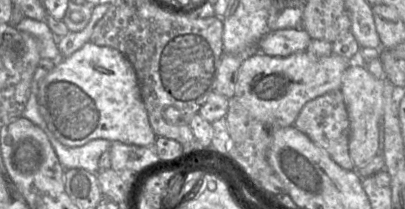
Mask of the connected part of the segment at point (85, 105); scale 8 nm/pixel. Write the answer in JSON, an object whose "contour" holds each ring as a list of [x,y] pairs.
{"contour":[[[88,42],[70,56],[59,60],[39,85],[37,105],[48,129],[65,146],[78,147],[94,139],[147,146],[154,144],[157,137],[149,123],[132,64],[120,51],[111,47]]]}

